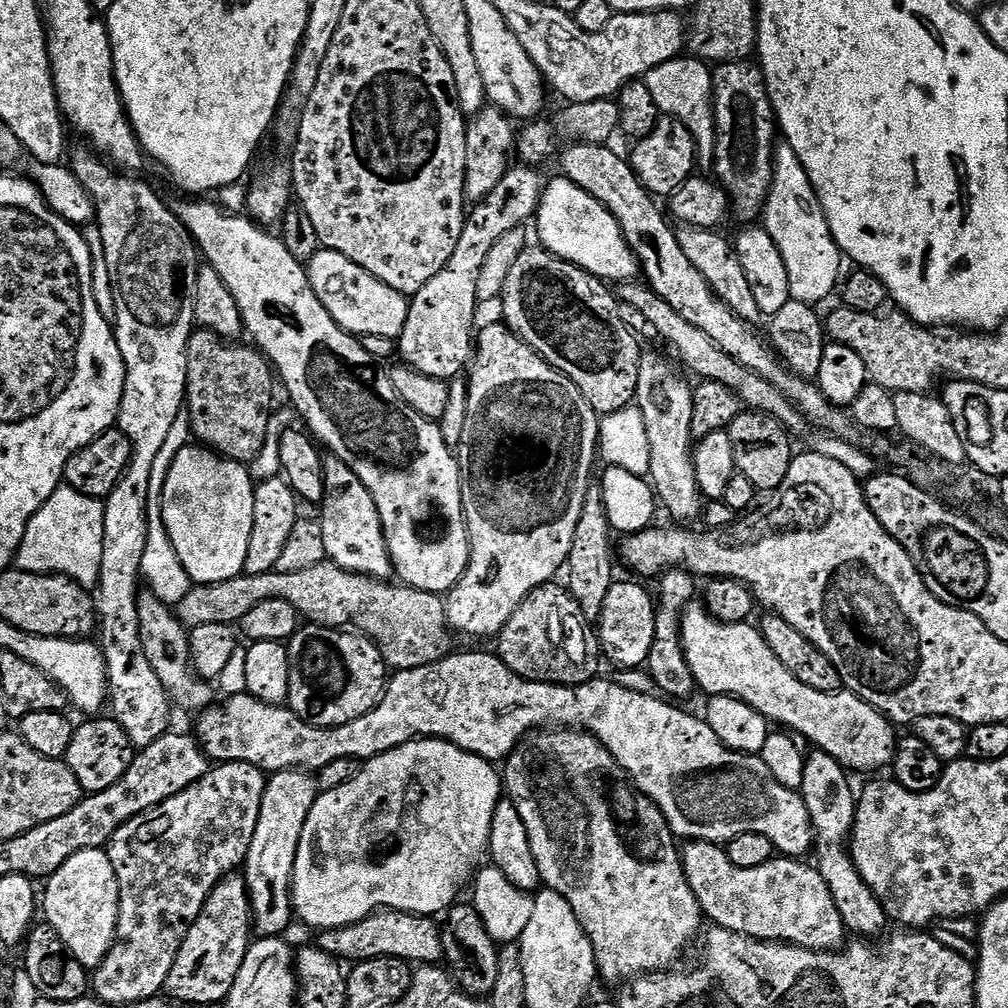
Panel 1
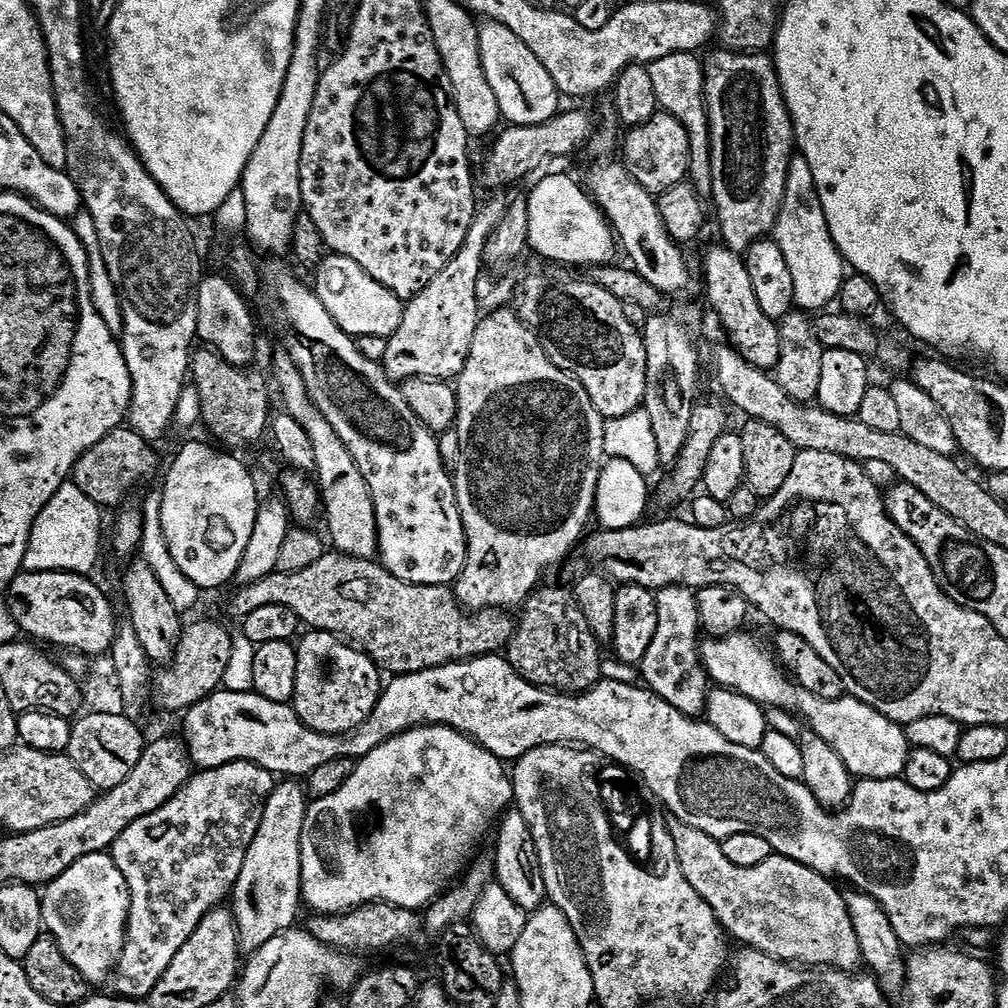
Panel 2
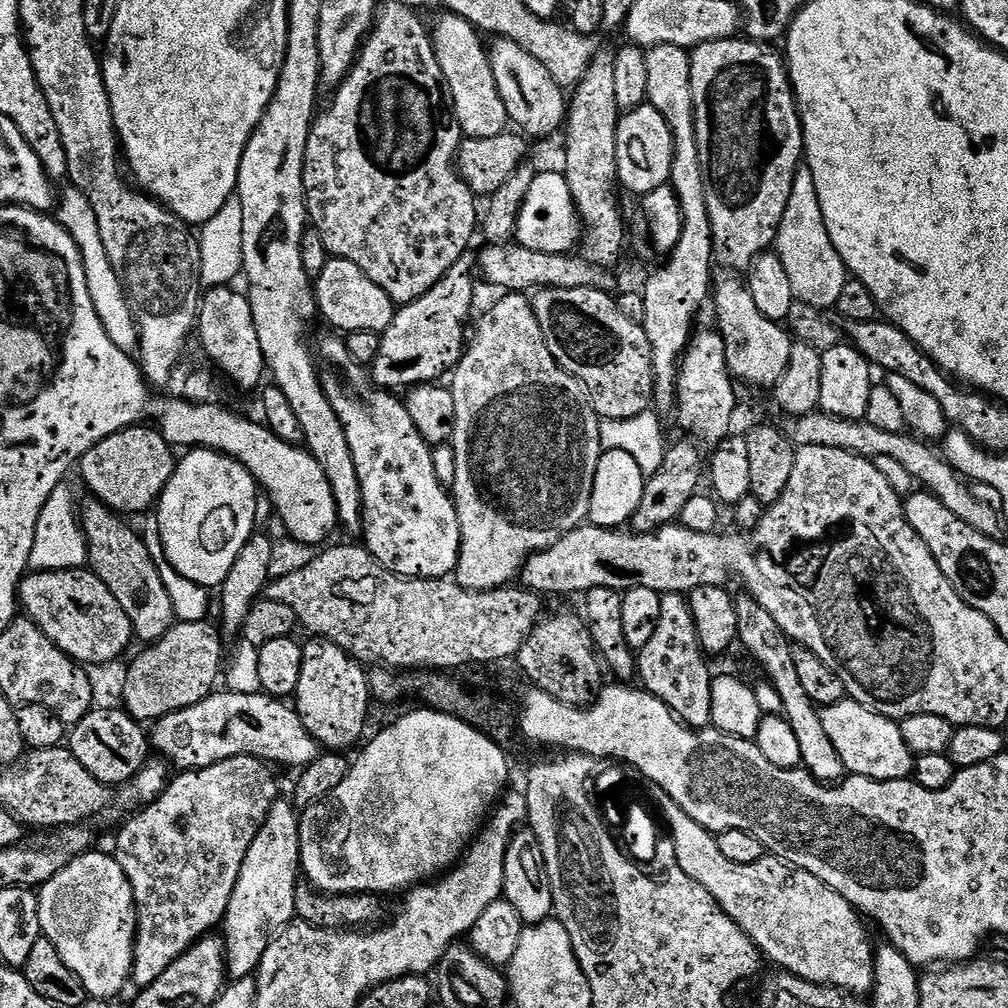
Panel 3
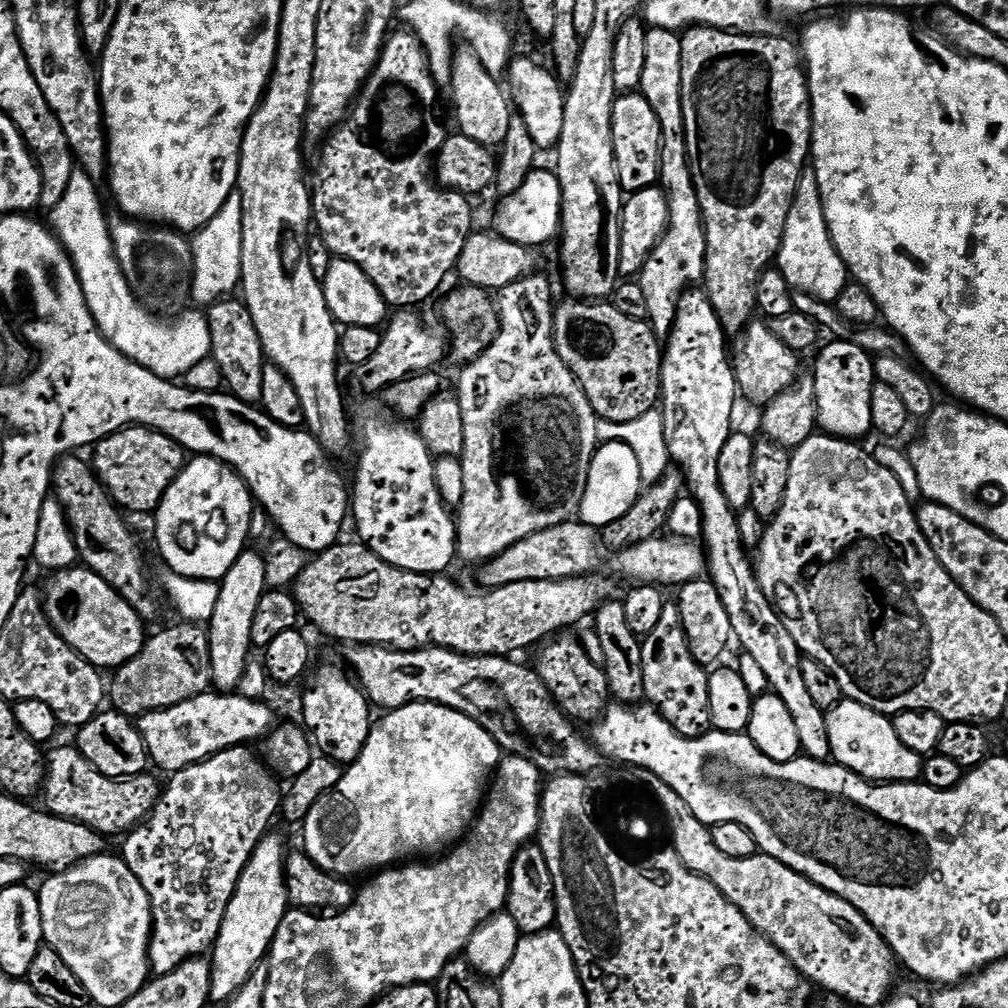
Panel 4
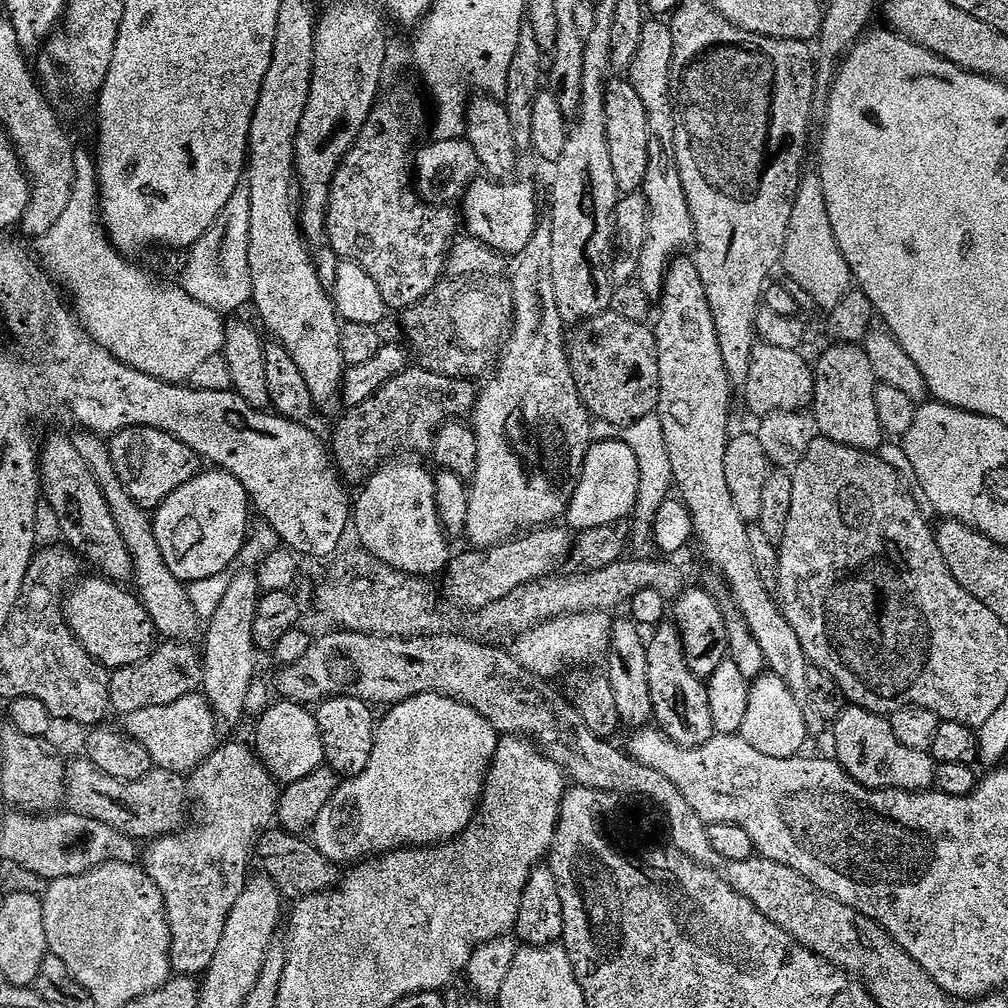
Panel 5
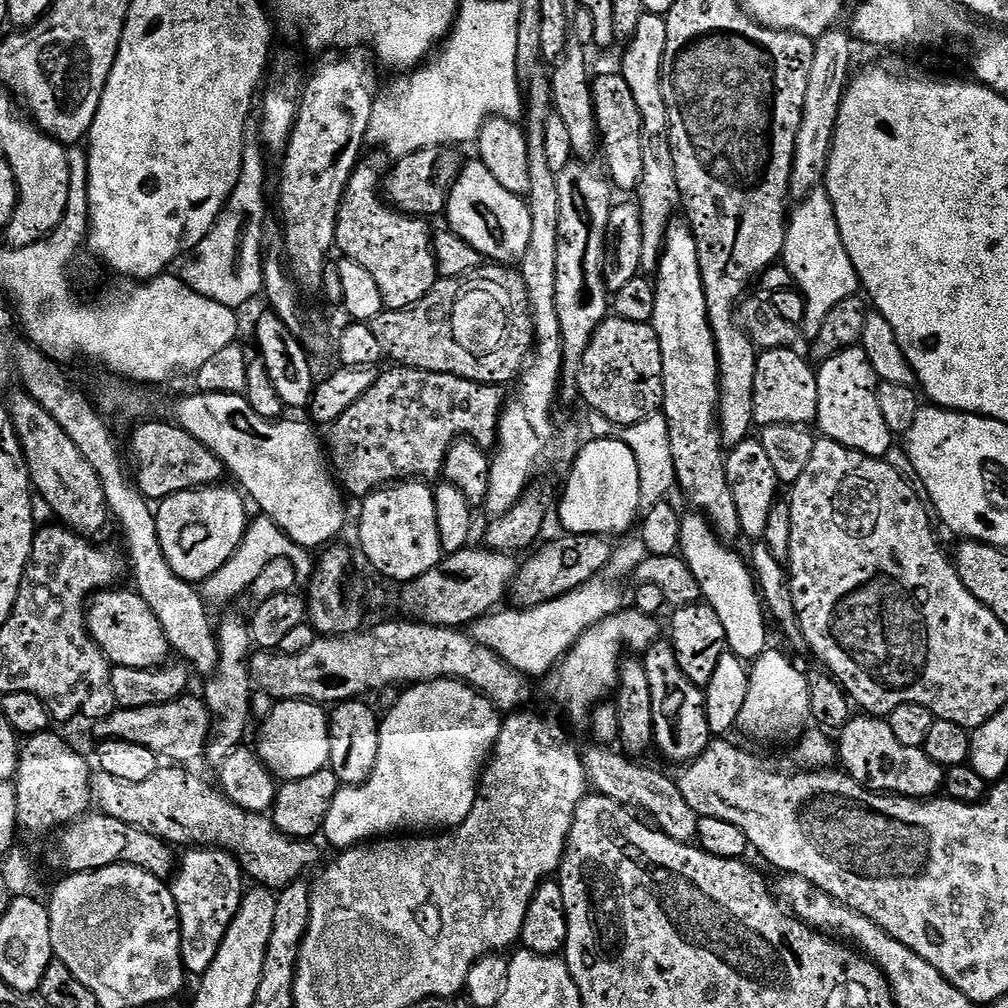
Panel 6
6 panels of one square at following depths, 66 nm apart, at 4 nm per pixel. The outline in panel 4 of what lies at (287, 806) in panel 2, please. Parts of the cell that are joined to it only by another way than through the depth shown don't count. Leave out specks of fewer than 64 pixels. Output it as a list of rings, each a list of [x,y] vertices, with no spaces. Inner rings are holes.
[[[269,834],[260,839],[250,862],[242,870],[234,898],[230,898],[230,906],[226,906],[222,930],[210,953],[213,1001],[231,1000],[257,968],[265,963],[278,934],[278,926],[282,926],[282,918],[290,911],[288,884],[284,881],[285,859],[283,838]]]

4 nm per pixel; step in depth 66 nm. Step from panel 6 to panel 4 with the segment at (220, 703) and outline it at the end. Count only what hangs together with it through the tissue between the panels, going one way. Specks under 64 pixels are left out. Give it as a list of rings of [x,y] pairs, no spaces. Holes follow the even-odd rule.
[[[259,551],[241,552],[234,566],[230,566],[224,579],[219,581],[219,585],[218,606],[214,606],[214,614],[206,628],[210,642],[212,683],[221,693],[232,694],[239,689],[247,662],[254,652],[252,627],[254,614],[258,611],[258,602],[262,602],[265,592],[269,591],[263,555]]]

